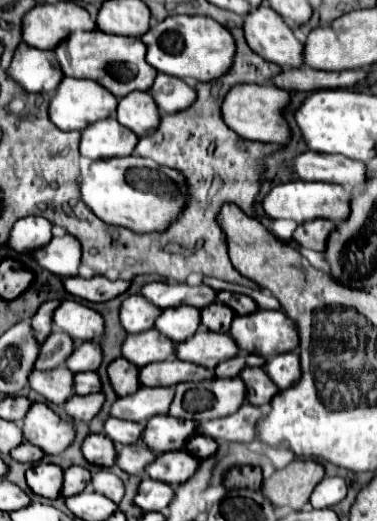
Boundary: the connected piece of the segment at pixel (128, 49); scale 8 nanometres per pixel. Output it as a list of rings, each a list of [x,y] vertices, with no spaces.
[[[99,29],[91,33],[73,33],[55,49],[55,53],[65,77],[93,79],[119,99],[131,91],[149,91],[157,77],[157,71],[145,61],[145,43],[135,37],[107,35]]]

